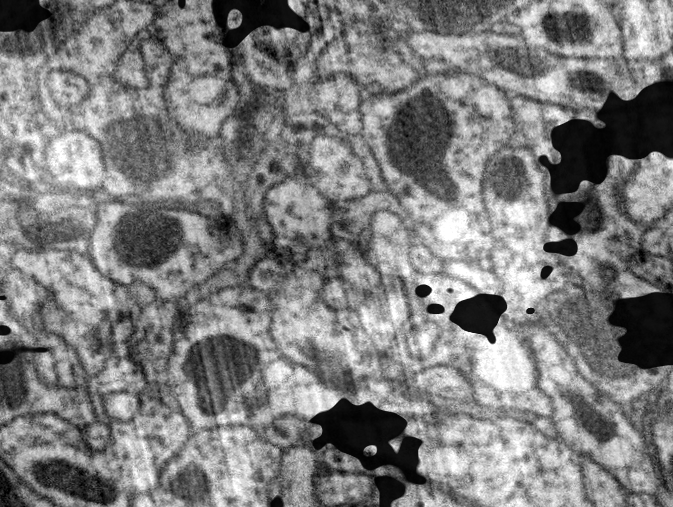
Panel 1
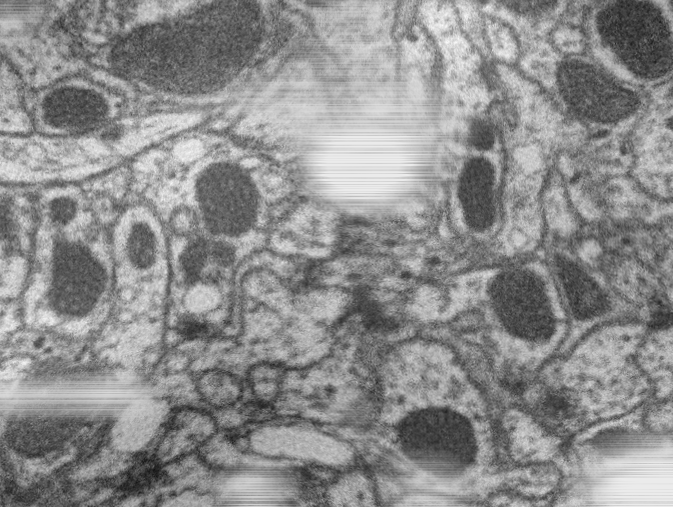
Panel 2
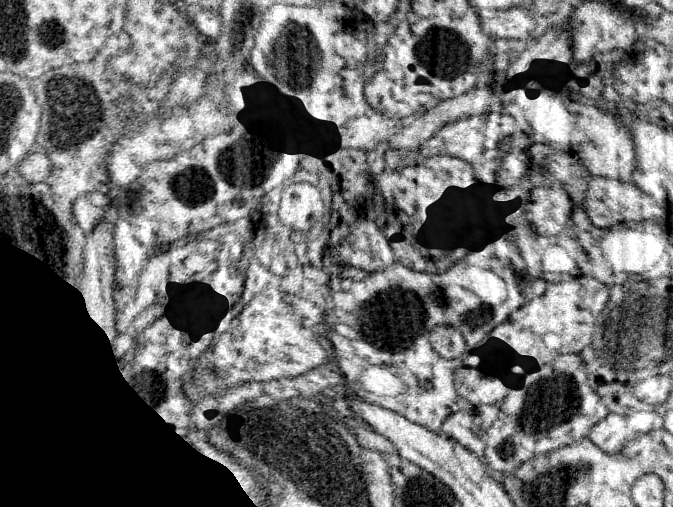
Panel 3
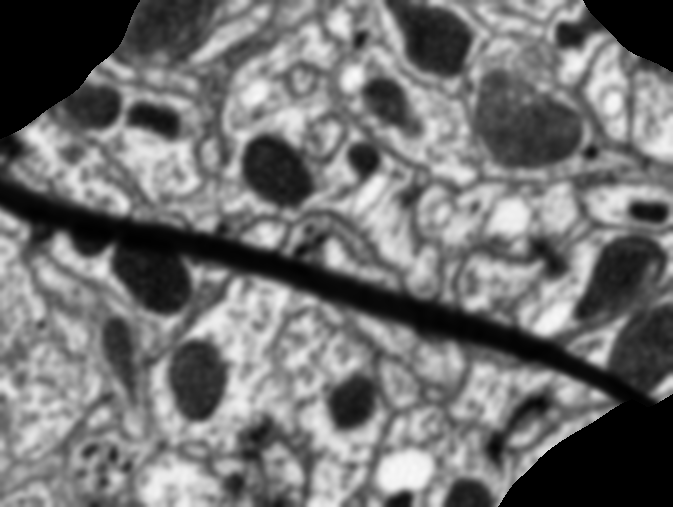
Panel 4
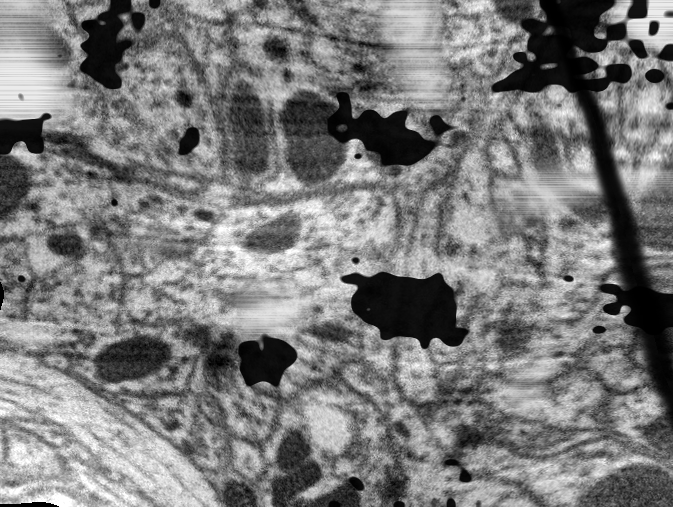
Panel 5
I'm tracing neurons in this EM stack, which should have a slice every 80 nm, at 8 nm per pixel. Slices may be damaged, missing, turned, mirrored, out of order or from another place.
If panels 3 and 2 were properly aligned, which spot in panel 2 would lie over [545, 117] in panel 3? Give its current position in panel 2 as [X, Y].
[293, 438]

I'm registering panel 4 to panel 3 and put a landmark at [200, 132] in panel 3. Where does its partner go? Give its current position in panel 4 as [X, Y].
[94, 292]

